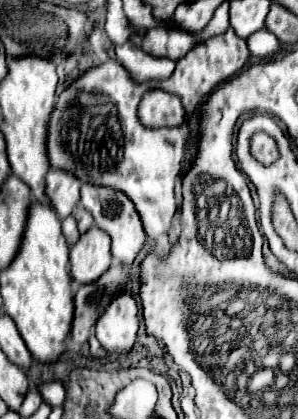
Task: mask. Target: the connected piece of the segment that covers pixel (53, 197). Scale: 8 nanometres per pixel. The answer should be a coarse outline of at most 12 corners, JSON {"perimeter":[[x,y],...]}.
{"perimeter":[[61,168],[47,174],[47,198],[59,218],[79,202],[81,180]]}

